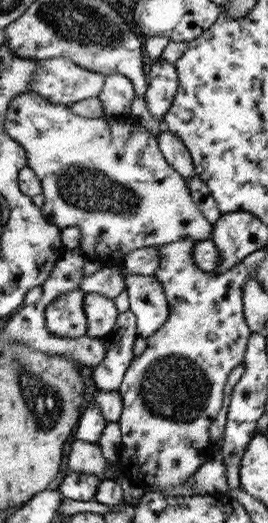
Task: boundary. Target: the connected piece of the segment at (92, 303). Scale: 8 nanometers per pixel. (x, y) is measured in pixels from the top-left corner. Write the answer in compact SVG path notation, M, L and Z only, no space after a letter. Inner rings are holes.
M87 292L83 303L86 314L86 334L90 337L103 339L113 331L120 311L116 301L98 293Z

